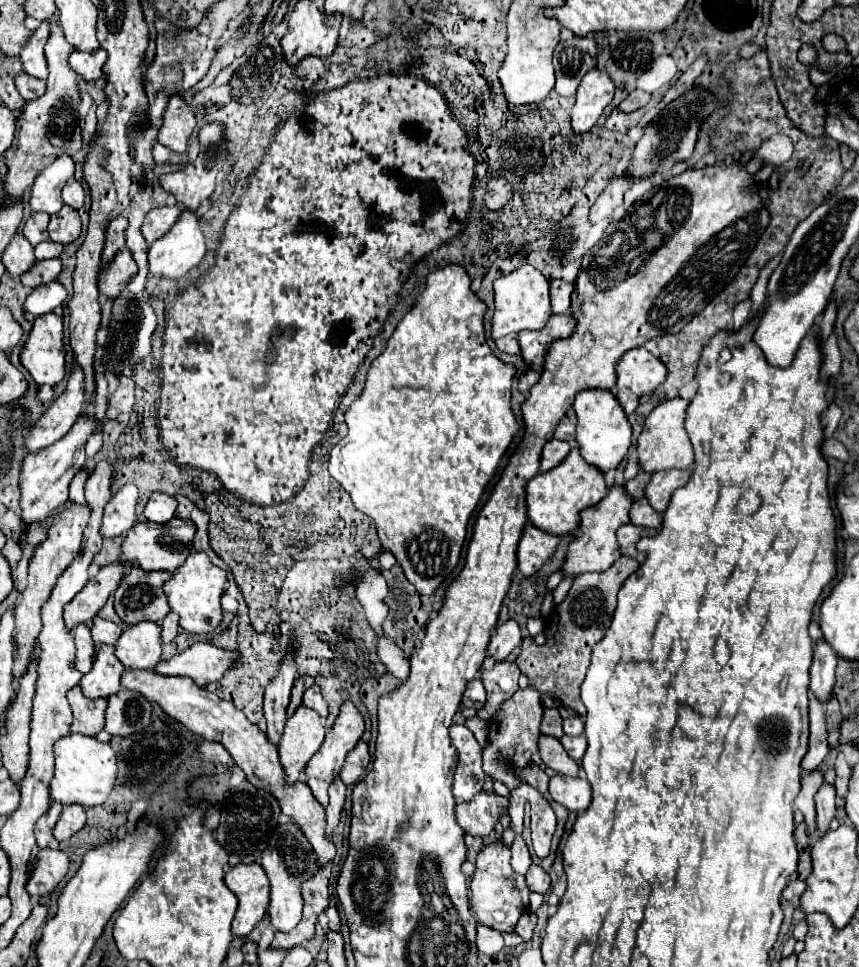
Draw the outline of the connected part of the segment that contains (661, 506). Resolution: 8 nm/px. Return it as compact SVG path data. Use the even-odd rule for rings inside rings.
M661 470L655 472L651 482L645 488L645 496L649 498L649 504L657 512L665 512L671 500L671 494L685 486L687 480L691 478L691 470Z

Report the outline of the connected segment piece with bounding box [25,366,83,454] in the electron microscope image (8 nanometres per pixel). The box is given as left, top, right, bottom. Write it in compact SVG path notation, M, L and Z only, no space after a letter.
M73 366L65 392L57 400L53 400L53 404L41 414L41 418L31 428L31 434L25 438L27 452L37 454L45 446L51 446L53 442L63 438L81 412L83 412L83 372L81 368Z

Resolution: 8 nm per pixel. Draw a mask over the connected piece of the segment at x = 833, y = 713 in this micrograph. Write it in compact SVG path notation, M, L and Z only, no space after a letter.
M835 694L827 700L827 730L829 730L829 746L839 746L839 728L843 722L841 710L839 710L839 702L835 698Z

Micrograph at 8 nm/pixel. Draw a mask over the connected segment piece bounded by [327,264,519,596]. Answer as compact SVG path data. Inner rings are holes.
M447 264L447 266L427 274L425 290L415 298L415 304L411 306L411 310L397 324L395 332L391 334L391 338L387 342L387 348L381 352L381 356L377 356L371 362L363 392L357 396L357 400L345 412L345 422L349 426L349 432L341 442L337 442L331 448L329 460L327 460L329 462L329 474L349 492L355 508L359 512L367 514L375 522L381 546L397 558L407 580L417 588L417 592L427 594L427 596L433 594L435 588L441 586L445 576L451 574L451 570L457 566L459 554L461 554L461 548L463 548L463 542L465 542L467 520L469 520L471 512L475 510L487 482L493 478L507 446L511 444L511 440L513 440L513 436L517 434L517 428L519 428L517 422L515 422L515 416L511 412L511 402L509 402L515 366L499 360L493 354L493 350L489 348L487 338L485 338L485 330L483 330L483 314L485 314L487 306L471 292L469 286L471 286L471 278L467 276L465 268L459 266L459 264Z

